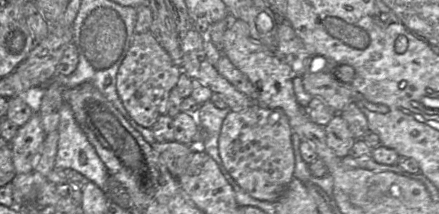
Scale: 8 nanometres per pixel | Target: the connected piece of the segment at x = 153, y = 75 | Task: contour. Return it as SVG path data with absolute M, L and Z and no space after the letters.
M150 31L135 33L116 75L116 90L129 115L141 126L150 128L167 112L170 91L182 73Z

